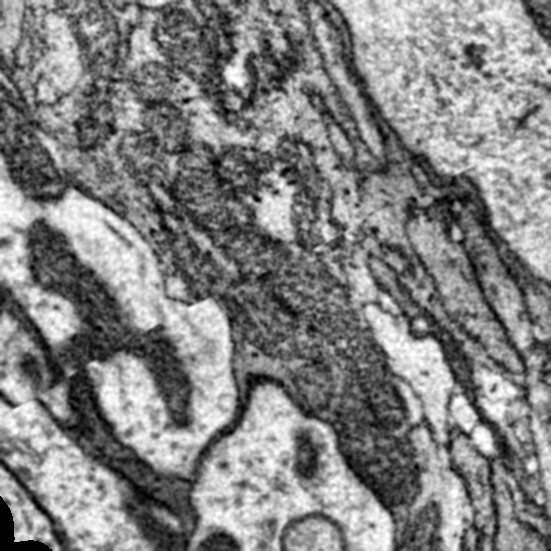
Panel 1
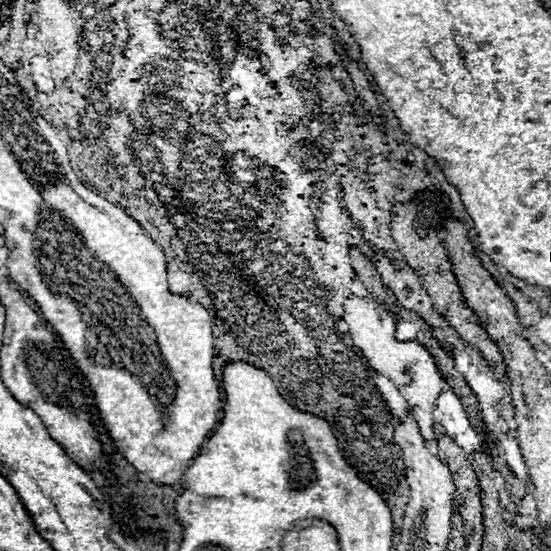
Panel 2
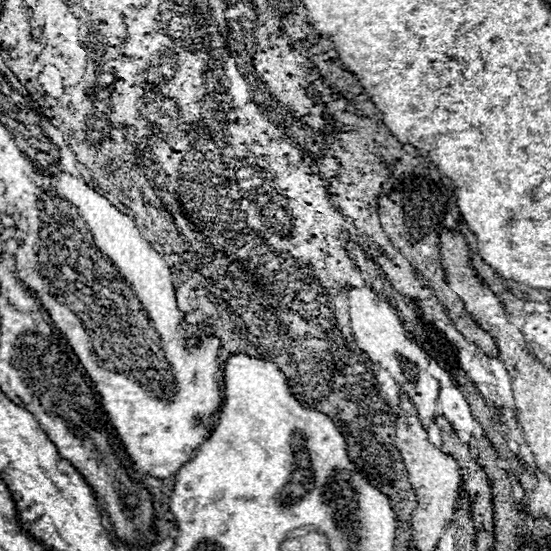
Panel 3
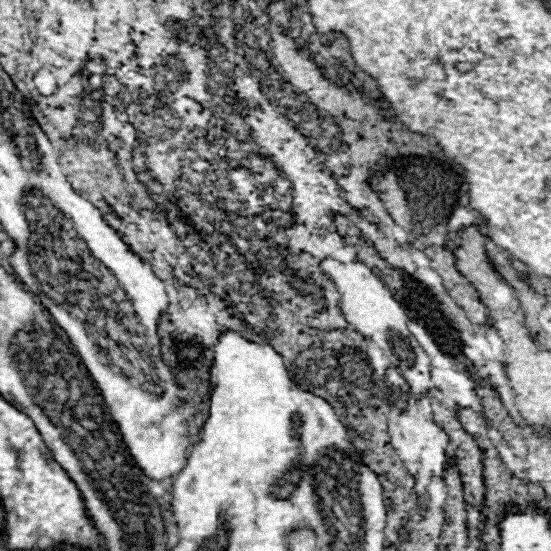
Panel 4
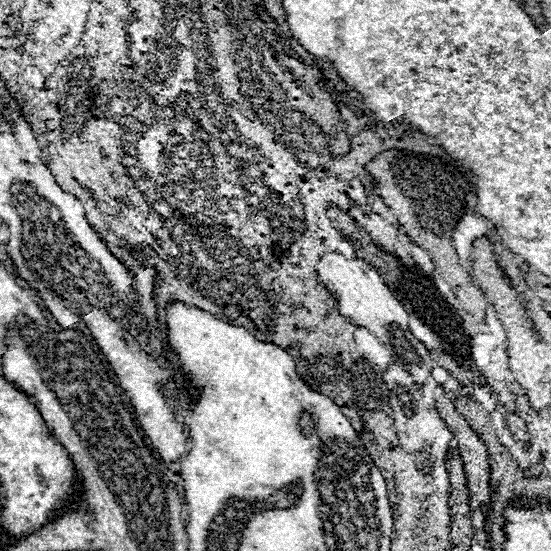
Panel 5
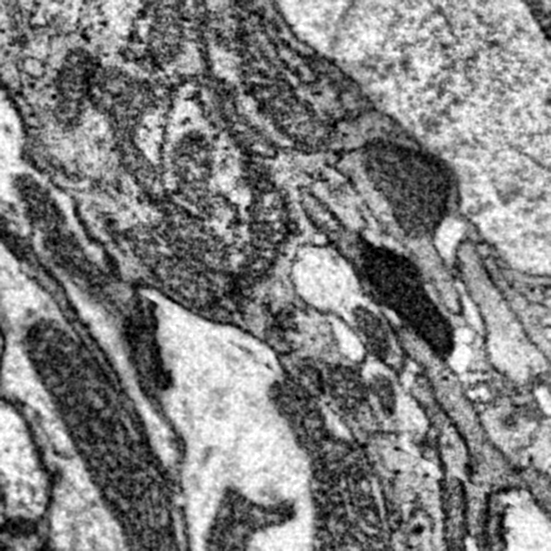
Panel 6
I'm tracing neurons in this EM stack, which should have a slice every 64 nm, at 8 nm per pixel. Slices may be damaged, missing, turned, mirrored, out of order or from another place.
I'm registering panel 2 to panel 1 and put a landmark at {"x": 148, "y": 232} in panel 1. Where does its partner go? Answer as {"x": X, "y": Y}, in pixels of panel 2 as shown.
{"x": 155, "y": 228}

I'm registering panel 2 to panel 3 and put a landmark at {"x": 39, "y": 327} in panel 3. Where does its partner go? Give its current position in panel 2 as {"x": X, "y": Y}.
{"x": 40, "y": 325}

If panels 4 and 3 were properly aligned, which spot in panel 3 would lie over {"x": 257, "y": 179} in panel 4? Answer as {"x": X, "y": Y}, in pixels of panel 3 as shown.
{"x": 255, "y": 197}

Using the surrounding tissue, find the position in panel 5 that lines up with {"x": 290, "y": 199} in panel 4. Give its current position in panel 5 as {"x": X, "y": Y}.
{"x": 298, "y": 205}

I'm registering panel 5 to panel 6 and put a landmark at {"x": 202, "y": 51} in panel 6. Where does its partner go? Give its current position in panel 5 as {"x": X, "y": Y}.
{"x": 202, "y": 61}

